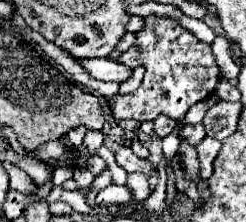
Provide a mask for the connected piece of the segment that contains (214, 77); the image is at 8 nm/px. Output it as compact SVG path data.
M149 16L145 18L145 28L137 32L135 44L121 54L121 64L135 68L145 66L145 78L141 86L125 96L115 94L111 100L111 110L115 120L133 118L133 120L155 120L159 114L173 118L177 124L183 124L187 110L209 98L219 82L219 66L211 54L211 46L197 40L189 30L181 28L179 20Z

